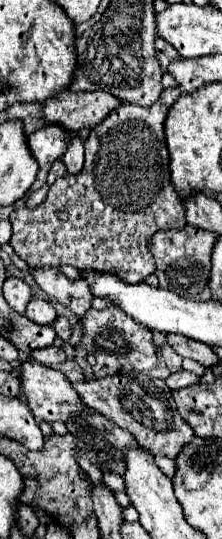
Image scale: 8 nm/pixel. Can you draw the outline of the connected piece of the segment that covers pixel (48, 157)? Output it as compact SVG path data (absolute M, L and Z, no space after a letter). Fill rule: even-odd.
M45 125L27 137L27 147L33 159L39 163L39 173L33 183L33 191L45 185L49 167L67 149L67 139L69 139L69 133L63 127L55 127L55 125Z

